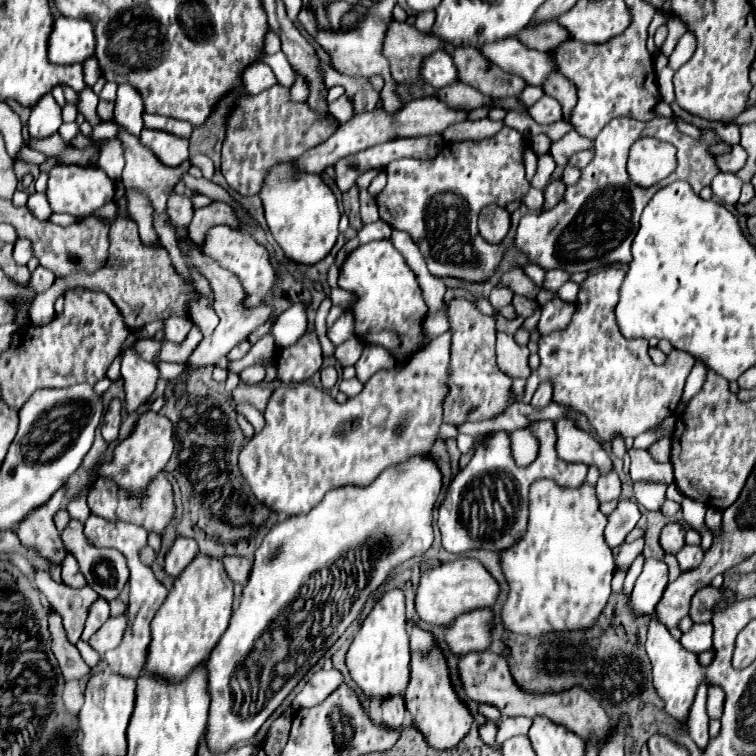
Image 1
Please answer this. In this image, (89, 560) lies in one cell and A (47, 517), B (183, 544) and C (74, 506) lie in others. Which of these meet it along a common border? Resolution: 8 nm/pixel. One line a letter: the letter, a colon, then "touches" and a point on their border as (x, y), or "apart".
A: touches (62, 543)
B: apart
C: touches (78, 519)

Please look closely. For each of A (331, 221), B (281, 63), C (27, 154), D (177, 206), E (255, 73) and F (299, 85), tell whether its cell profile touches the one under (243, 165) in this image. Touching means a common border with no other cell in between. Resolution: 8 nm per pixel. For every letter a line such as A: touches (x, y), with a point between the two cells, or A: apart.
A: touches (269, 170)
B: touches (283, 85)
C: apart
D: apart
E: touches (261, 92)
F: touches (292, 101)

